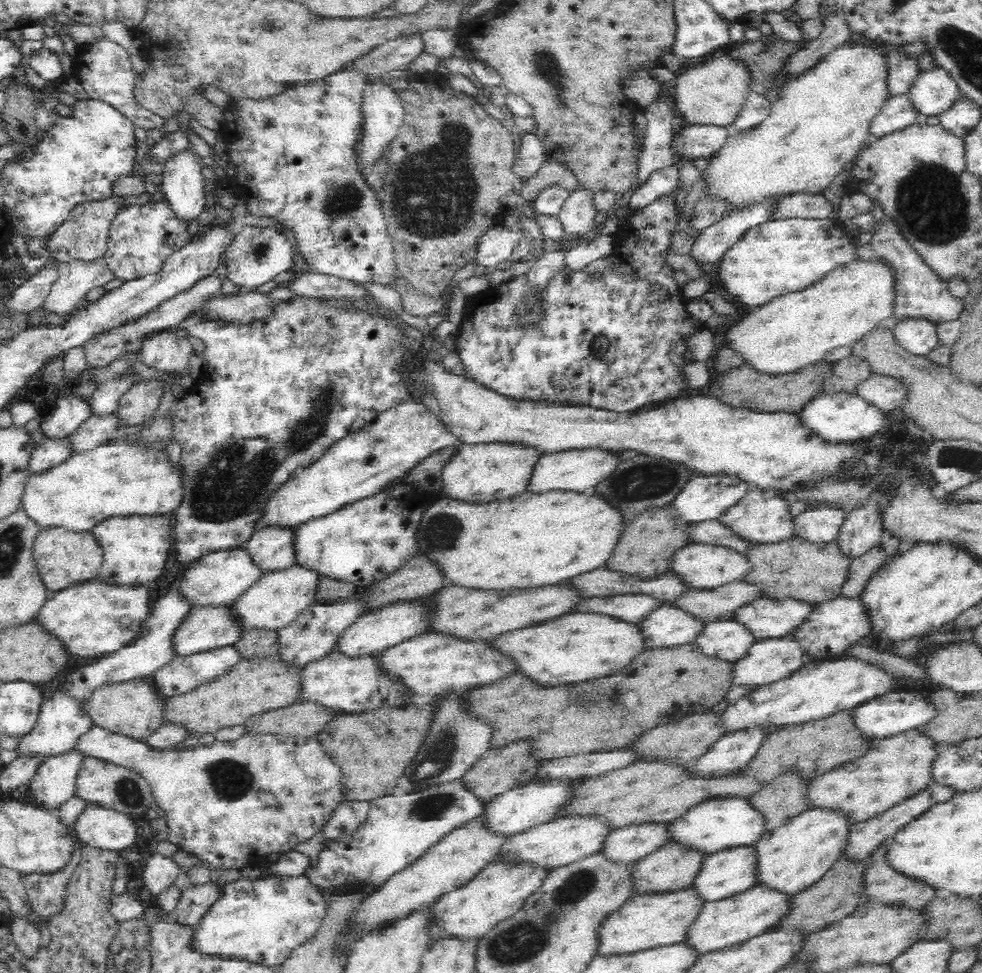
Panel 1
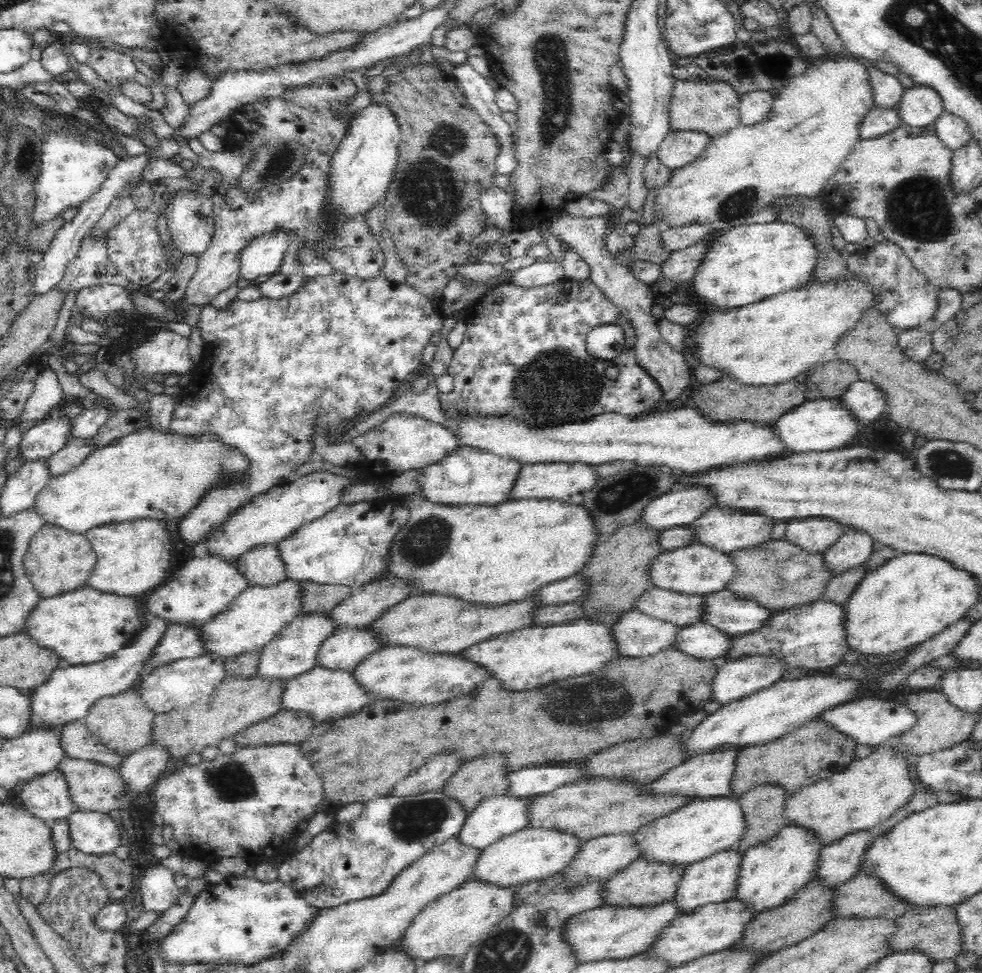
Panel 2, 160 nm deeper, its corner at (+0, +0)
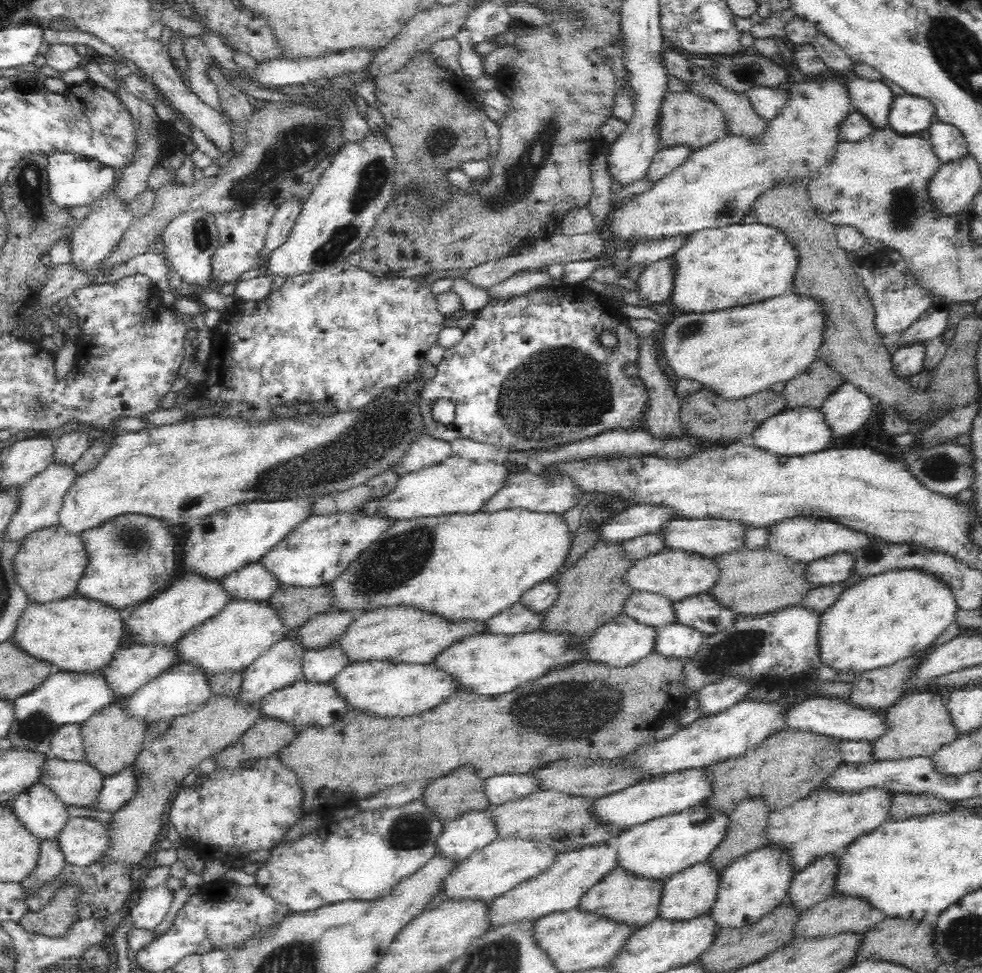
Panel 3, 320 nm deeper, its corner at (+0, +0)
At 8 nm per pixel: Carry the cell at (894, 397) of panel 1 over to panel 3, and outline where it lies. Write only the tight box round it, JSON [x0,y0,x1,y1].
[821,381,879,438]

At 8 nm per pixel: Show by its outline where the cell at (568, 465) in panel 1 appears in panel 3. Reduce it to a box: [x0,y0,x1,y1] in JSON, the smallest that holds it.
[483,469,584,514]

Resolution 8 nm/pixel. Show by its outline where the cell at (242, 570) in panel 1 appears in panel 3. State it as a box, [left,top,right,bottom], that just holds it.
[125,574,232,644]

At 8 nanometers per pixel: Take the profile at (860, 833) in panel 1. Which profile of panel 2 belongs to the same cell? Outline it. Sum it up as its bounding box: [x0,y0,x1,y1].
[815,829,878,886]

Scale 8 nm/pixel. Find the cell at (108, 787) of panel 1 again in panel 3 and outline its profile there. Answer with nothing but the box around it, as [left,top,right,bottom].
[39,758,104,809]

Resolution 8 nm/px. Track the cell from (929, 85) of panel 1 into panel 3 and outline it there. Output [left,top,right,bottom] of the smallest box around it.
[888,93,936,136]

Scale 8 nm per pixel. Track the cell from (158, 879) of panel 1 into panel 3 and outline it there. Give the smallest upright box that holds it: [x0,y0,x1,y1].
[129,883,174,929]

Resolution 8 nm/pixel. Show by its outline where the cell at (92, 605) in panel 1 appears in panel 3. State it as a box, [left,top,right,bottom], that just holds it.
[12,595,126,673]

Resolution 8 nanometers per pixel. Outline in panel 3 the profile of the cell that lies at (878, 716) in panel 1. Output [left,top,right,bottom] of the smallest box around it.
[786,697,890,743]

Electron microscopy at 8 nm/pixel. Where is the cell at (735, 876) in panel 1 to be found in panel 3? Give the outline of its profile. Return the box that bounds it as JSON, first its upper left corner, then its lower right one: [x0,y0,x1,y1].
[659,860,722,921]

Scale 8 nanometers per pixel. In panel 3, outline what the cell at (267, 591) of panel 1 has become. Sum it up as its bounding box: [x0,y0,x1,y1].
[175,598,285,677]

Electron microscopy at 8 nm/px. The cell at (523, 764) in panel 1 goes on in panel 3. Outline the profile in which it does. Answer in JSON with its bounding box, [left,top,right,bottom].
[422,763,492,823]

